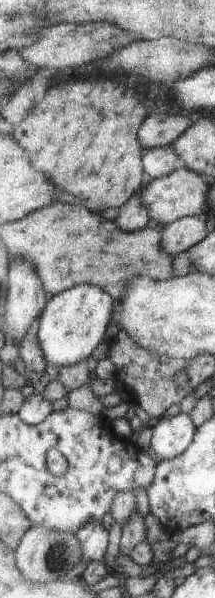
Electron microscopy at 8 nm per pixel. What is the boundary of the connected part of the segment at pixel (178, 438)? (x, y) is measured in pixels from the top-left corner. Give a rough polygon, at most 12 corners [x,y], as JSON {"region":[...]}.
{"region":[[191,414],[165,418],[153,428],[150,453],[174,460],[193,444]]}

